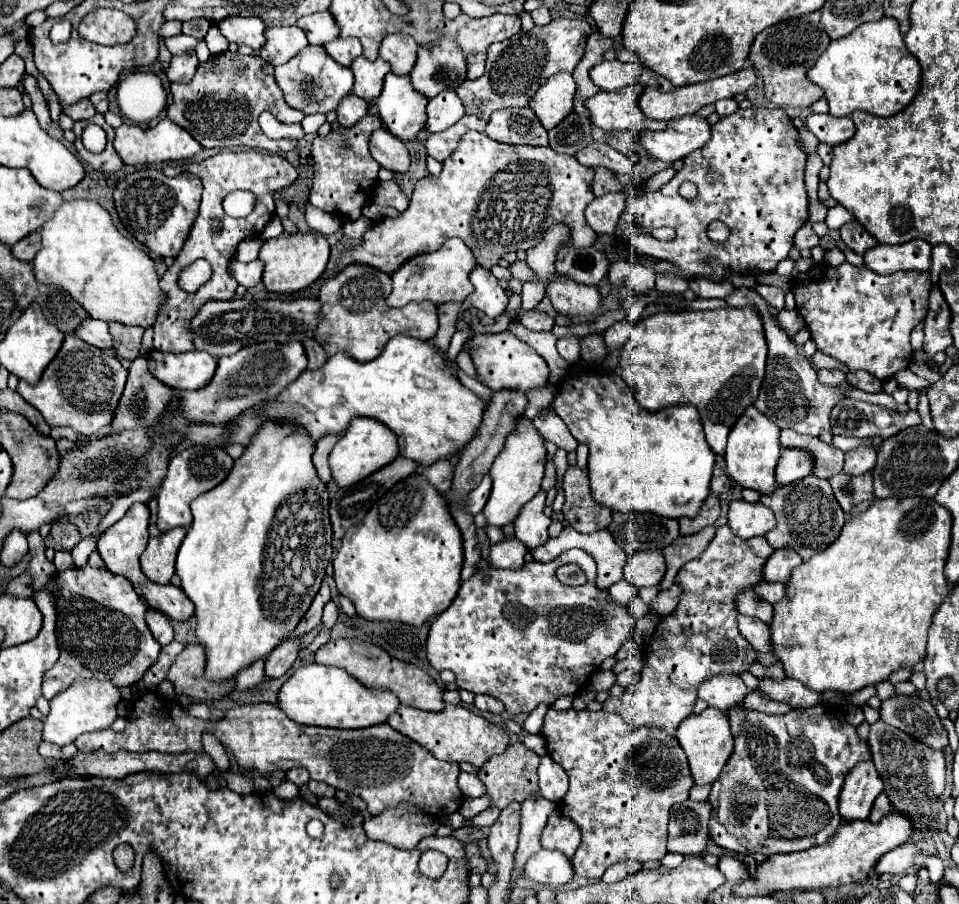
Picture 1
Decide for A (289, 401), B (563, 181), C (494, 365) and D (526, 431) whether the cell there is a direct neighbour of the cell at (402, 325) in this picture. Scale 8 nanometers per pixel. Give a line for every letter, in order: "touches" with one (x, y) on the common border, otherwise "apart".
A: touches (381, 350)
B: touches (364, 265)
C: apart
D: apart

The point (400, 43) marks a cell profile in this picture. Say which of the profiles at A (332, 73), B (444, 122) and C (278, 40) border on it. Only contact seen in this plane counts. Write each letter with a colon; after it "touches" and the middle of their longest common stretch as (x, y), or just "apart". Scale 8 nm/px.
A: apart
B: apart
C: apart

